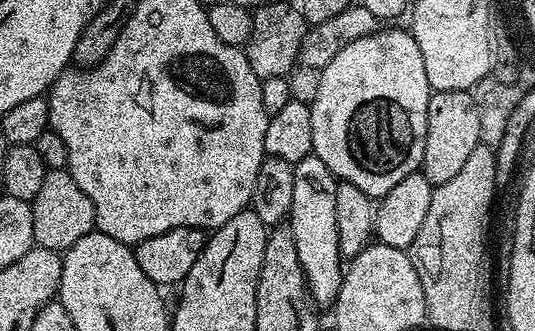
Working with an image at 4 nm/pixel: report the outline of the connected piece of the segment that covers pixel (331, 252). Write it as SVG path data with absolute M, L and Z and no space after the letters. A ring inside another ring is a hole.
M314 155L301 159L293 171L293 207L289 224L307 287L316 306L334 306L345 272L345 258L337 243L337 178Z

